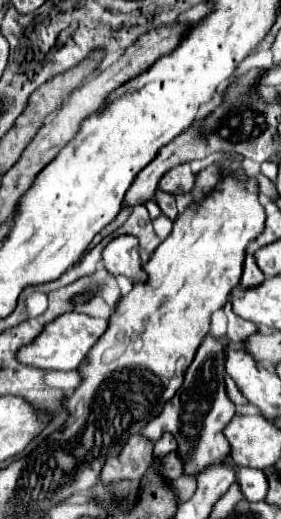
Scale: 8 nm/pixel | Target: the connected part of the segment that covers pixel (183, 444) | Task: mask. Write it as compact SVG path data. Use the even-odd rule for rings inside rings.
M205 338L195 352L195 358L191 366L185 372L183 386L177 390L177 394L163 406L163 412L153 418L145 430L143 436L157 442L165 432L173 434L177 440L177 454L183 462L183 474L185 476L197 476L207 466L221 464L229 454L229 442L223 436L223 428L231 418L235 416L235 404L227 398L225 392L225 356L223 346L227 338Z

